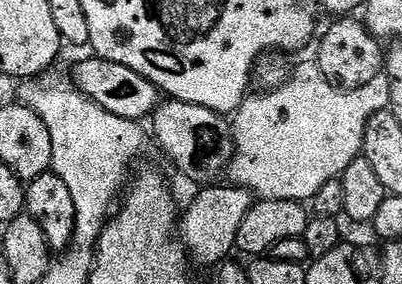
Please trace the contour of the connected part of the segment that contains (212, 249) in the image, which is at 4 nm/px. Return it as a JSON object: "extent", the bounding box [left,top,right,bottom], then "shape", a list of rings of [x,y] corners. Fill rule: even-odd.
{"extent":[180,183,252,263],"shape":[[[222,183],[199,188],[198,198],[187,209],[185,206],[180,217],[180,239],[191,258],[218,263],[235,252],[236,231],[240,231],[240,223],[250,209],[252,197],[244,189],[229,188],[225,189]]]}

